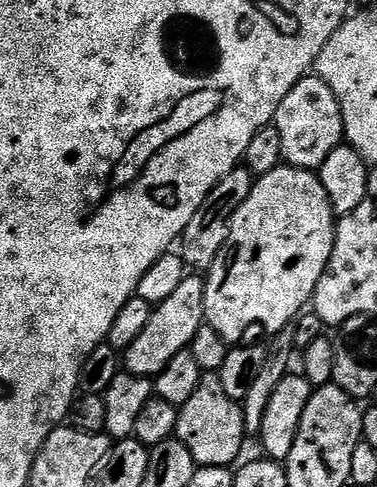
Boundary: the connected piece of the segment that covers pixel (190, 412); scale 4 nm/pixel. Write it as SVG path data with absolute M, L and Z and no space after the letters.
M210 374L199 380L192 398L178 408L176 439L188 446L195 465L203 468L230 468L241 454L242 443L248 440L243 405L228 398L228 390L224 390L217 375Z

